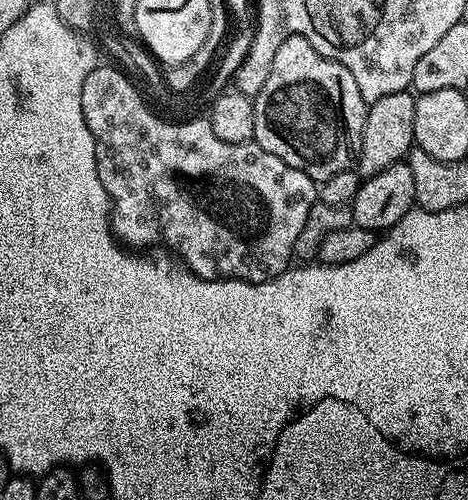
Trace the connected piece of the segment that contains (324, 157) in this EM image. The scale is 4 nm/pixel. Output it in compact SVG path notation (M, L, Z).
M290 35L281 41L281 49L273 57L273 69L253 98L254 142L273 157L281 157L285 165L301 169L316 184L356 166L369 105L357 89L353 73L345 65L321 57L305 37Z

